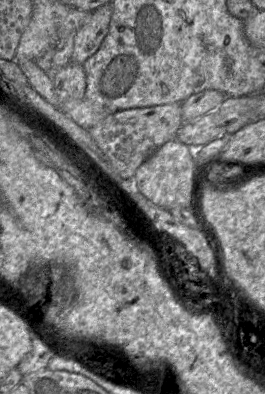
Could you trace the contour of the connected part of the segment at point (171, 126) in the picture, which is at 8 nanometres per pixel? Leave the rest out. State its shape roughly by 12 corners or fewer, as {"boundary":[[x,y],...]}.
{"boundary":[[181,104],[117,111],[86,130],[121,178],[182,126]]}

